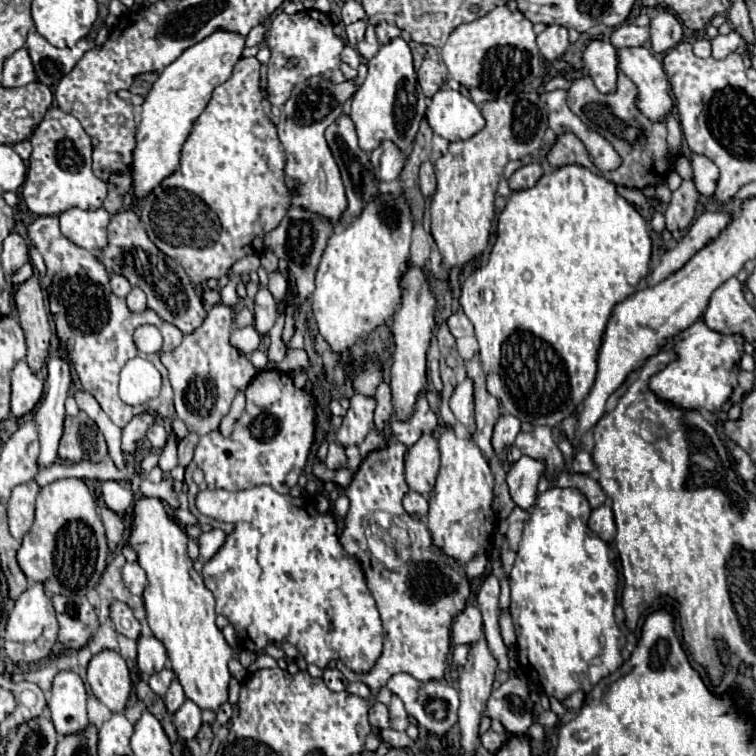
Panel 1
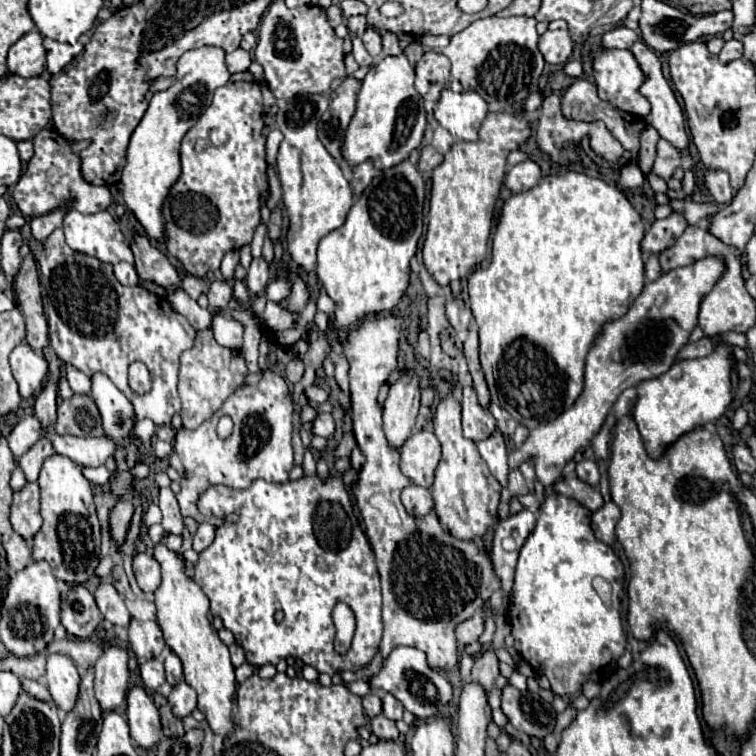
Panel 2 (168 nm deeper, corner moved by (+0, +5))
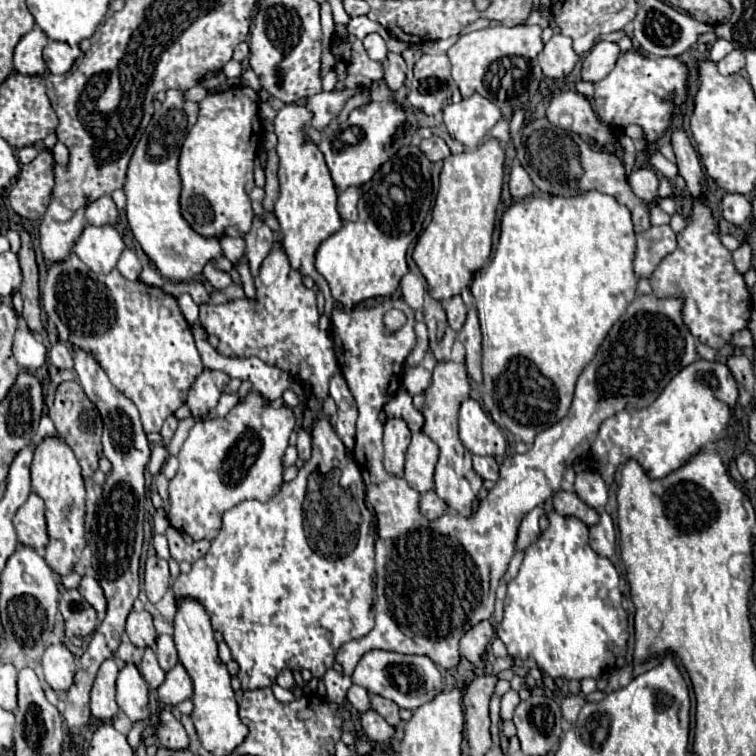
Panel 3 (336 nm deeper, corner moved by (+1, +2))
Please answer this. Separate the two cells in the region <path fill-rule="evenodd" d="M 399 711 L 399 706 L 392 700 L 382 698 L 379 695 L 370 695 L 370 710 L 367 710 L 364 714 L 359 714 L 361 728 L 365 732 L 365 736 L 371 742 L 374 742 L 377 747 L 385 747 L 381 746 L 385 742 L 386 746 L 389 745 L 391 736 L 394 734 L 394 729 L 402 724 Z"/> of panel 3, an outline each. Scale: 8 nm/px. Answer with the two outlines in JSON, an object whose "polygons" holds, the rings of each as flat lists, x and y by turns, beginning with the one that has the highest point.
{"polygons":[[[370,695,370,709,380,714,390,726,394,728,401,726,399,706,392,700,379,695]],[[367,710,364,714,360,715,360,721,361,721,361,728,363,729,363,732,365,732,365,736,371,740,371,742,374,742,377,747,385,747,381,746,381,744,385,744,386,746,390,744,391,736,394,734,394,727,390,726,390,724,385,721,380,714,377,714,374,710]]]}

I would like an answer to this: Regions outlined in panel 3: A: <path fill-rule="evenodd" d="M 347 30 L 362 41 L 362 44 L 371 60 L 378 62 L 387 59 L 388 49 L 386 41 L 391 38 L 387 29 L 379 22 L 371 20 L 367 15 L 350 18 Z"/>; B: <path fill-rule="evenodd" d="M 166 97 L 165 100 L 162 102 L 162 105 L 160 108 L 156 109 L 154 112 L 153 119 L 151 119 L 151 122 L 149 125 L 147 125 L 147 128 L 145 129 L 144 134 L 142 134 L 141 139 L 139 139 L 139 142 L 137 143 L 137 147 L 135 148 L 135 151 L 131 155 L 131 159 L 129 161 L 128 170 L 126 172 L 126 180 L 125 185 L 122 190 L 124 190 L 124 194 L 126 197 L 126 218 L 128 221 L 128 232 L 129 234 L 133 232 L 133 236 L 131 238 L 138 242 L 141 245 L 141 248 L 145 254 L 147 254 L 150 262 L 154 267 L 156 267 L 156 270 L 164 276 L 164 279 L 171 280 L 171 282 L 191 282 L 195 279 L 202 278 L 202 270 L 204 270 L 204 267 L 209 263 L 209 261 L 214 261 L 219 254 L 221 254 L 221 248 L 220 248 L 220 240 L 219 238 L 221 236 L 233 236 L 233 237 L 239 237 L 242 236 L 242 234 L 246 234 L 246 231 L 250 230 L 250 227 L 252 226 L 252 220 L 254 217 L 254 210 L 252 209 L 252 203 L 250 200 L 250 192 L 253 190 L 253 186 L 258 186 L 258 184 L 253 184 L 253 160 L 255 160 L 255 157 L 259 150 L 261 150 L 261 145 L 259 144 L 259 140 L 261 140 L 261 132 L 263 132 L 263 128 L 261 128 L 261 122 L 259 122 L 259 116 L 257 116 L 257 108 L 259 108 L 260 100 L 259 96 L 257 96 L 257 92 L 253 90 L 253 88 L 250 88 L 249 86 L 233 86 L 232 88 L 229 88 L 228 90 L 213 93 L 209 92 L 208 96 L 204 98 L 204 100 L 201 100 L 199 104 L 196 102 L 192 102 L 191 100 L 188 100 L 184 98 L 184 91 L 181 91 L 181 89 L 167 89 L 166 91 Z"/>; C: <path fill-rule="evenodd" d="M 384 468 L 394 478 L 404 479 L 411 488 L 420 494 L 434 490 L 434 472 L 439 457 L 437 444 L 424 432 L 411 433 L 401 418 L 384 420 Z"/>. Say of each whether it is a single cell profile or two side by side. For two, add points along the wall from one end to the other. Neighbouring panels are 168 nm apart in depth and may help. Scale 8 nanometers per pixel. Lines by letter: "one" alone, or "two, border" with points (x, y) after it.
A: two, border (361, 40), (368, 33), (372, 32), (379, 33), (386, 40)
B: two, border (198, 104), (196, 120), (184, 137), (178, 155), (180, 213), (196, 231), (218, 239)
C: two, border (412, 434), (405, 453), (404, 478)

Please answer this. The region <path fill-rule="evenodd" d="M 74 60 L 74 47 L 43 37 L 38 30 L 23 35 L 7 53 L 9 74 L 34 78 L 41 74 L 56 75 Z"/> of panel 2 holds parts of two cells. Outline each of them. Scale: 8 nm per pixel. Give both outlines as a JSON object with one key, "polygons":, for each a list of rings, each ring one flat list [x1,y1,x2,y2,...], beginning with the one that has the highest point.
{"polygons":[[[36,29,18,39,7,53,8,73,19,77,34,78,46,73,45,63,43,36]],[[43,37,43,47,46,50,45,70,48,75,60,73,65,66,70,66,74,60,74,47,68,43]]]}

